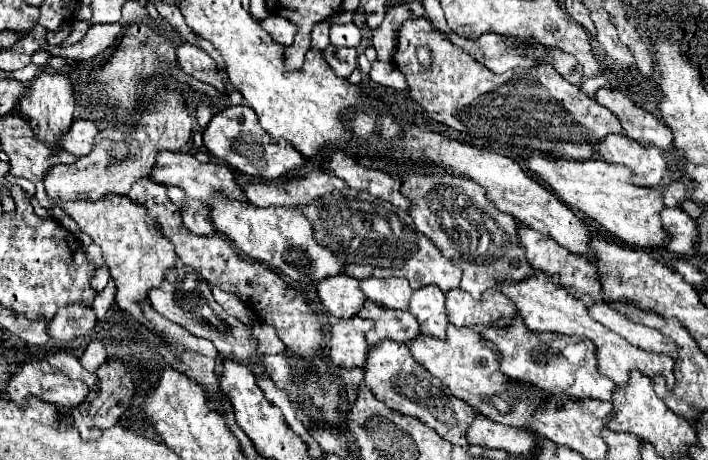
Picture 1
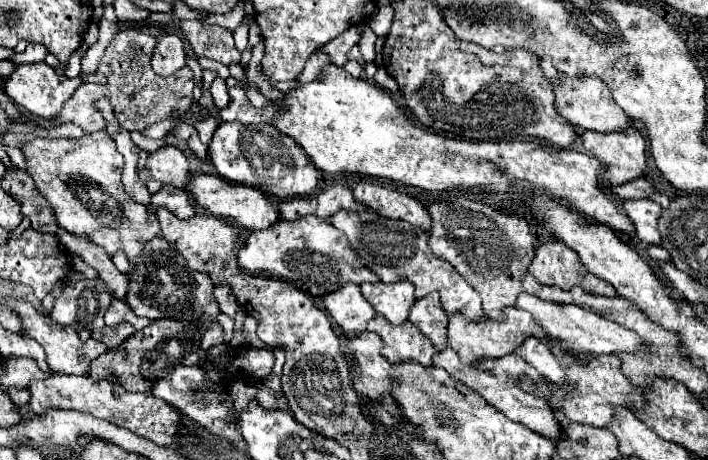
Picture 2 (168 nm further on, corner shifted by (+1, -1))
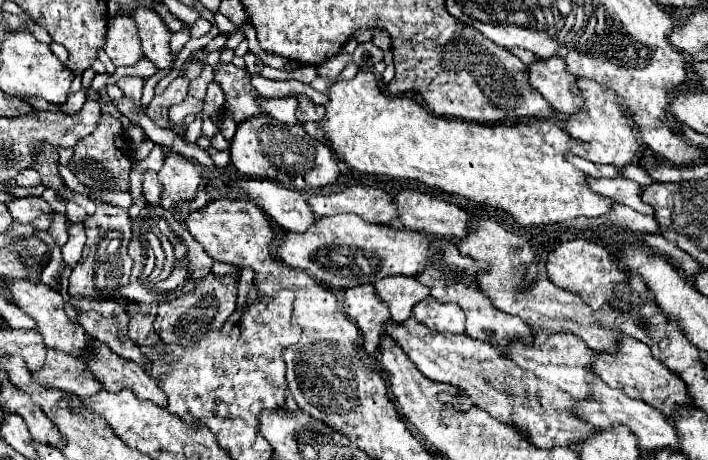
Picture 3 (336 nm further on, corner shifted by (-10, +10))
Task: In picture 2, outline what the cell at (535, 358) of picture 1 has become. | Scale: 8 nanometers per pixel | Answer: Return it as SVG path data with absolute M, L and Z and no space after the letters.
M525 339L521 351L517 351L531 367L535 367L541 375L545 375L553 383L565 383L565 371L561 371L561 363L553 359L553 353L535 339Z

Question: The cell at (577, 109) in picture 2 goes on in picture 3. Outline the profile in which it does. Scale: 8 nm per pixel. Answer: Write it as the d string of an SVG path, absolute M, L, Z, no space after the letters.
M550 58L546 62L530 64L530 84L552 104L556 112L572 116L584 108L580 88L576 88L578 76L570 74L562 58Z

